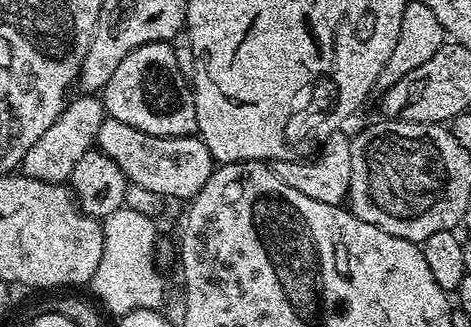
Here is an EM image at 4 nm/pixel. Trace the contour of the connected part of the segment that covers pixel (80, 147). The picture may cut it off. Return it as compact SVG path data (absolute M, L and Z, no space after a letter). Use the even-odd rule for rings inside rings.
M84 93L79 97L81 99L76 99L73 103L71 100L56 118L54 125L50 125L50 129L46 129L46 133L34 141L22 164L23 174L38 181L67 184L82 153L93 150L98 129L106 118L104 104L92 93Z

